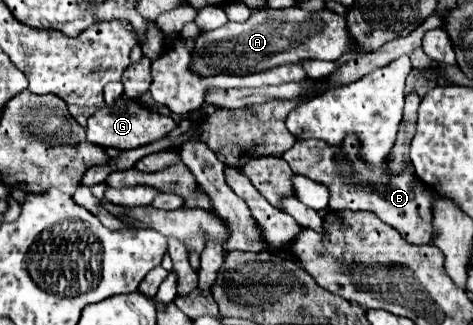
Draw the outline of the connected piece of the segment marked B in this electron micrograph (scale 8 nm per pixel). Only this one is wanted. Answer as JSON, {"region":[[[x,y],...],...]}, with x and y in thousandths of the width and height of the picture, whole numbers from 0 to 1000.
{"region":[[[736,415],[723,446],[698,446],[681,428],[626,434],[622,452],[596,477],[622,532],[681,563],[698,588],[698,643],[706,649],[786,649],[812,686],[837,698],[863,748],[896,754],[913,735],[913,625],[918,600],[905,569],[879,551],[875,520],[854,520],[841,538],[825,538],[820,483],[795,520],[782,520],[761,477],[761,434],[753,415]]]}

